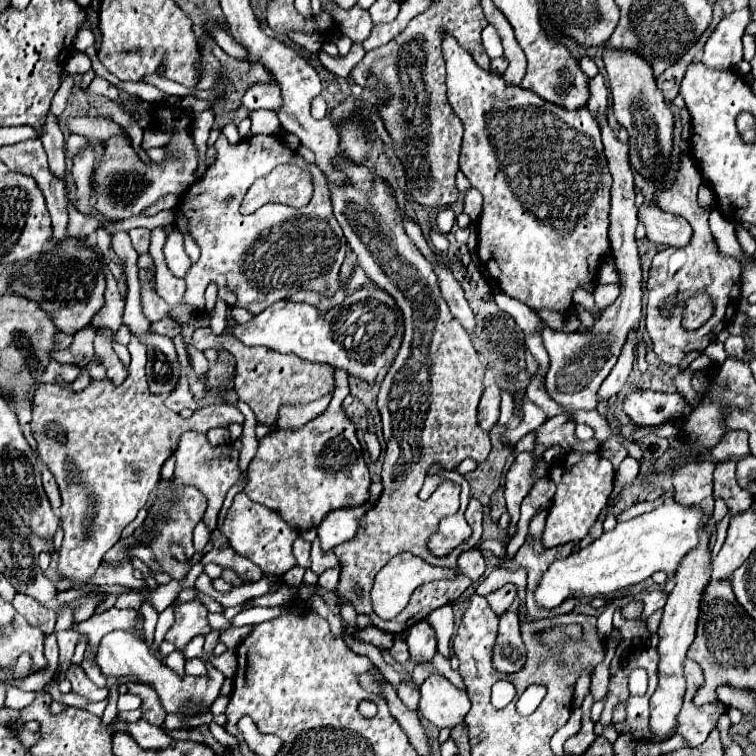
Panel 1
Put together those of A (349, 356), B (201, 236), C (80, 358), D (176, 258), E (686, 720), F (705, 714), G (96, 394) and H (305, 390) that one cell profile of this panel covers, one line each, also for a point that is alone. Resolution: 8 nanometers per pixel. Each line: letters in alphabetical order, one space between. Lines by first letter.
A
B
C
D
E F
G
H

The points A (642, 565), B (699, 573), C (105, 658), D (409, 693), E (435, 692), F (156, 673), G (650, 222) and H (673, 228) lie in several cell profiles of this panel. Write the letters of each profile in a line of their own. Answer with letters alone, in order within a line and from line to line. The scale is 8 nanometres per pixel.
A
B
C F
D
E
G H

